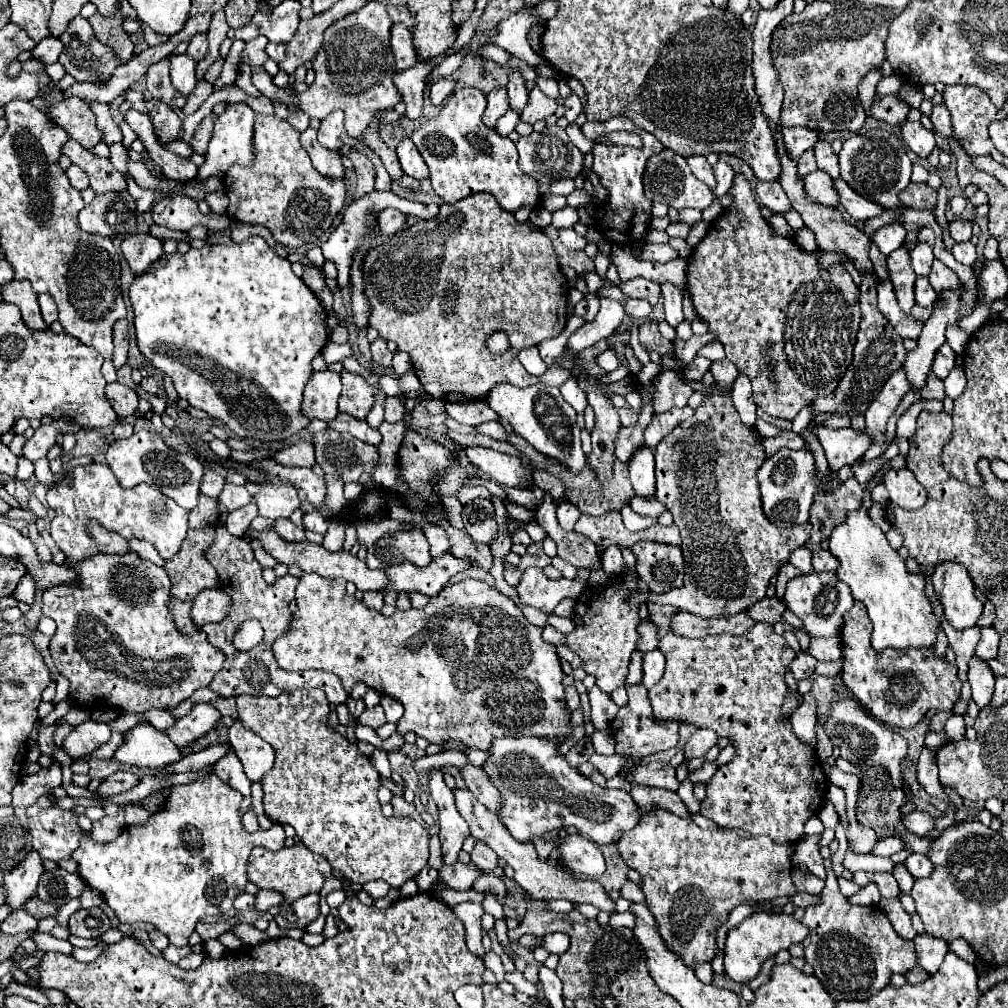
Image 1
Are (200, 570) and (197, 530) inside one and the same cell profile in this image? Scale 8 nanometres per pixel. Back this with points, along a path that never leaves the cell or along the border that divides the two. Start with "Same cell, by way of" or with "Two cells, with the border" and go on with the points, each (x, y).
Same cell, by way of (195, 549)

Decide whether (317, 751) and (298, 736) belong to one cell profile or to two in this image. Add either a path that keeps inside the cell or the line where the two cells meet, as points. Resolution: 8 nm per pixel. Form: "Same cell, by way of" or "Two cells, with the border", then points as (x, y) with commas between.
Same cell, by way of (312, 738)

